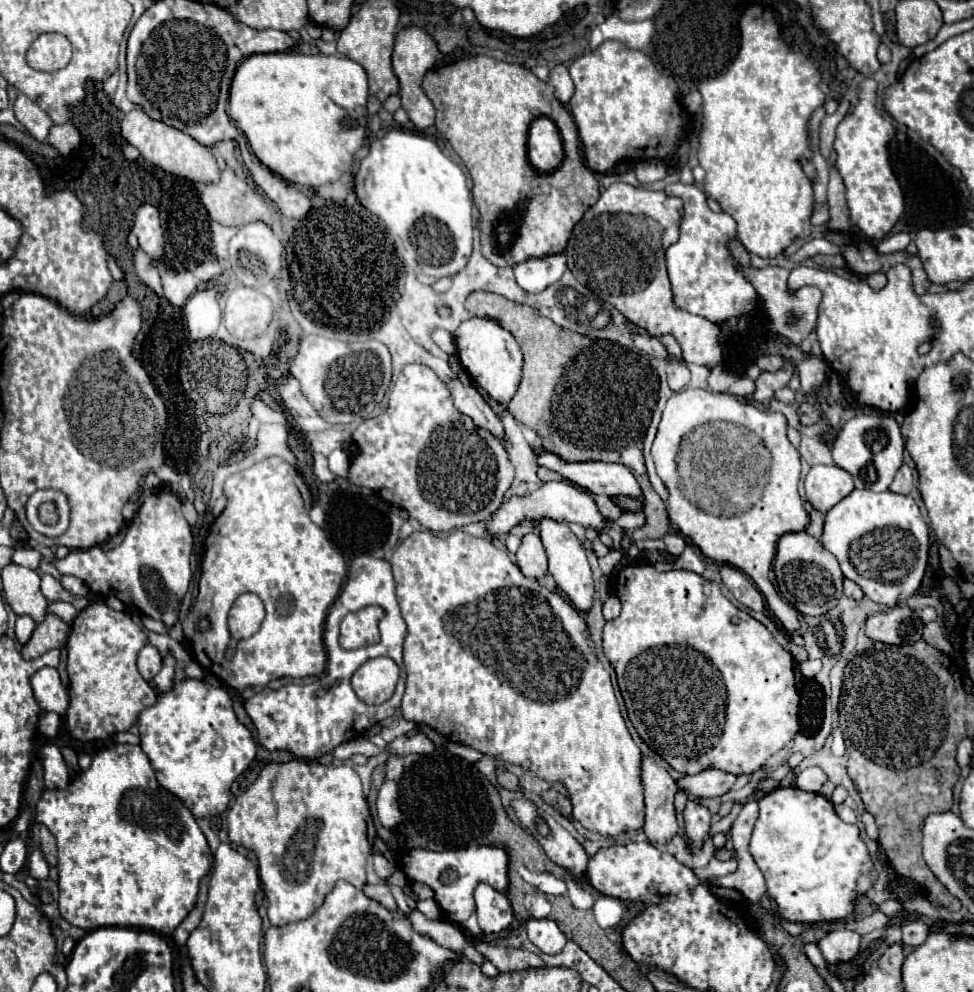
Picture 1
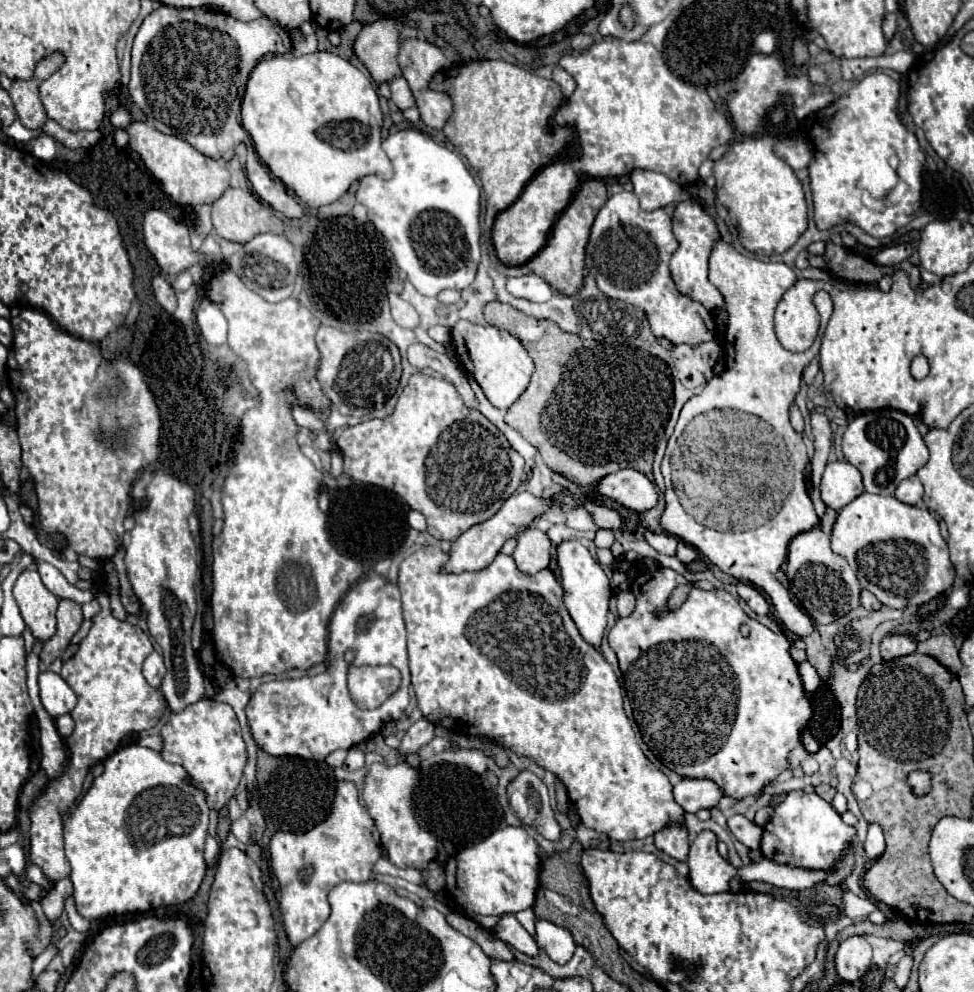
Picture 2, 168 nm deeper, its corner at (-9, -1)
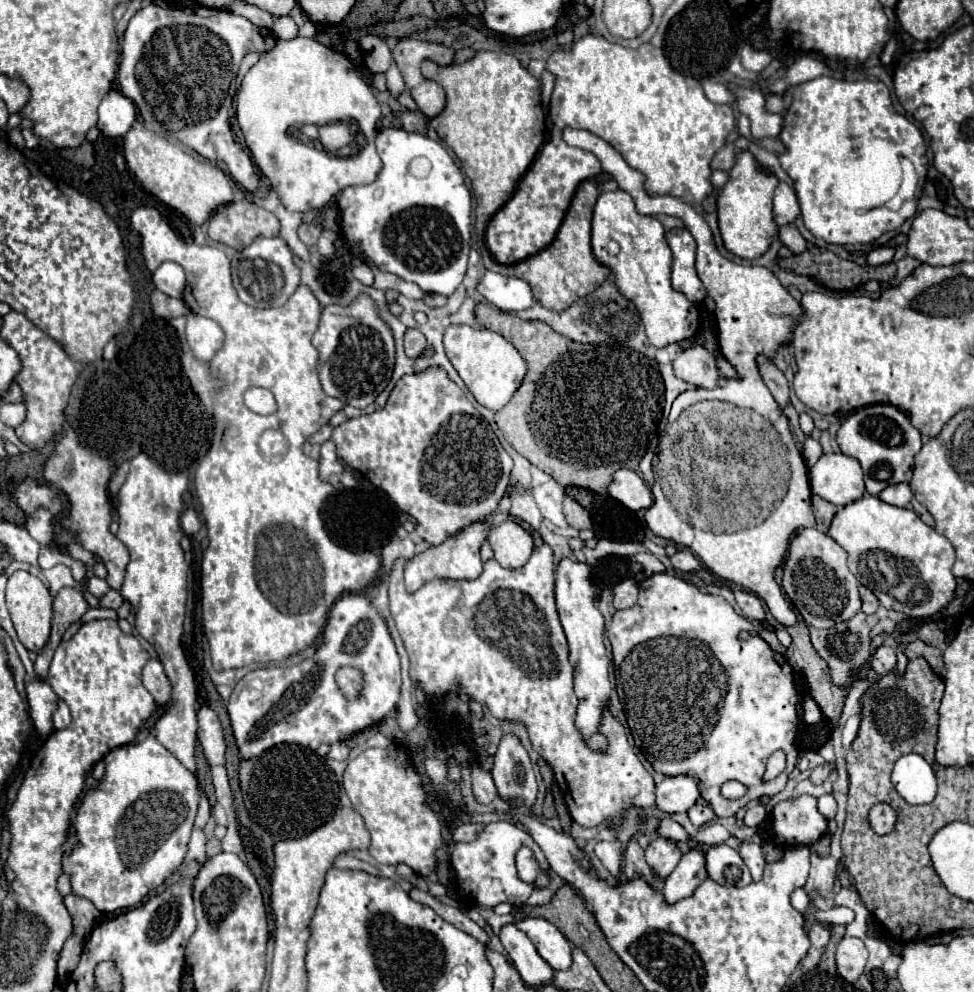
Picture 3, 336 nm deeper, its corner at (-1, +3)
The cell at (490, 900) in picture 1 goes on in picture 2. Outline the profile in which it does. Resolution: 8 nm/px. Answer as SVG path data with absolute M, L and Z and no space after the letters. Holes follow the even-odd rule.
M505 914L499 918L495 926L495 936L501 938L505 944L513 946L519 952L525 952L529 956L535 956L539 952L535 940L527 934L527 930L517 922L515 914Z

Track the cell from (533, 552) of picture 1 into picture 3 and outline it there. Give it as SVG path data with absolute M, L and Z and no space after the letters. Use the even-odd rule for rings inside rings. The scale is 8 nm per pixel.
M505 520L503 524L491 528L487 542L493 548L493 558L505 568L523 566L533 552L531 534L513 520Z

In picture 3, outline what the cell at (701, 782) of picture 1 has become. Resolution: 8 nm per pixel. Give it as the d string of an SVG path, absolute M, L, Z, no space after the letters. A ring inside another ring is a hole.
M669 776L655 788L655 806L667 814L687 812L697 800L699 788L691 776Z

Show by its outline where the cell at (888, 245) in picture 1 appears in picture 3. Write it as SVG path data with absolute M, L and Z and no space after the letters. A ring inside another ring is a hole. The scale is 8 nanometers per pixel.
M877 246L875 249L872 249L866 255L866 262L869 266L879 266L882 264L887 264L893 260L893 248L888 246Z

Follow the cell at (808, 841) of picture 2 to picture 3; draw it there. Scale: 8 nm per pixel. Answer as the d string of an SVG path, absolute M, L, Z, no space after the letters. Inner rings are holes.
M801 796L773 808L775 840L785 846L813 844L827 830L827 820L817 810L817 798Z

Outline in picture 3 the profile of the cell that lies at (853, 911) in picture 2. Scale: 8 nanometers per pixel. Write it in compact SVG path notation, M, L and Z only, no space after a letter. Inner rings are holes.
M689 850L677 868L671 872L671 876L665 880L663 896L667 904L675 904L677 900L683 900L695 892L695 888L707 878L705 870L705 858L701 850Z

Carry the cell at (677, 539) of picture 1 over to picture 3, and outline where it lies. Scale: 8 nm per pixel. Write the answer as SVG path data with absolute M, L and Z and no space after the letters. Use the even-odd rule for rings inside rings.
M679 550L675 556L671 556L671 564L679 572L697 572L697 570L701 570L701 564L691 554L691 550Z

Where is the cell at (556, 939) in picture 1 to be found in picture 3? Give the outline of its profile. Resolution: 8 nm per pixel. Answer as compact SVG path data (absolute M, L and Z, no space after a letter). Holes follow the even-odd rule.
M525 918L515 922L515 926L529 936L539 956L553 970L569 970L571 968L571 942L545 918Z

